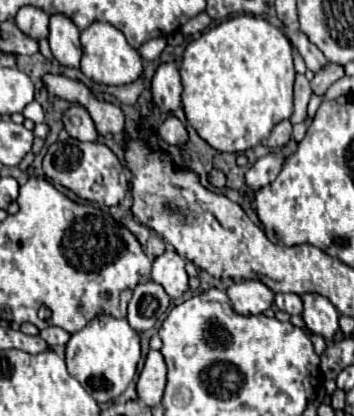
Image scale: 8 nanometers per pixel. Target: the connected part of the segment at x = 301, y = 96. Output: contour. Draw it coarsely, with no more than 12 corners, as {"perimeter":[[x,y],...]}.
{"perimeter":[[296,75],[294,113],[290,123],[306,119],[306,107],[312,97],[310,81]]}

